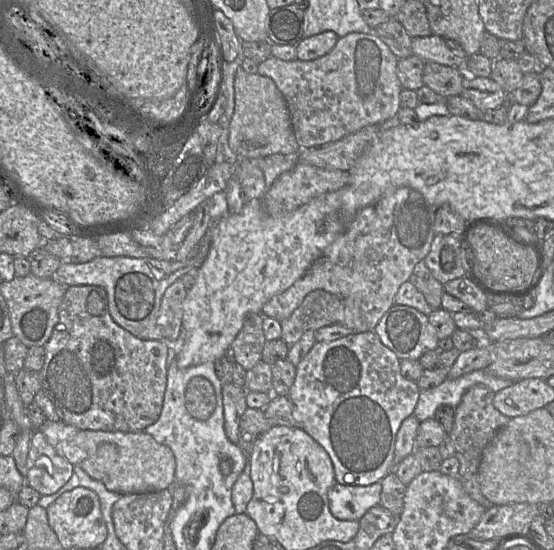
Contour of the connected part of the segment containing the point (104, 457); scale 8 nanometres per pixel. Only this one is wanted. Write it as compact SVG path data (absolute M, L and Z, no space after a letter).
M80 430L76 435L76 444L87 453L87 458L79 466L111 492L120 495L158 492L172 487L175 482L173 453L144 431L125 433Z

